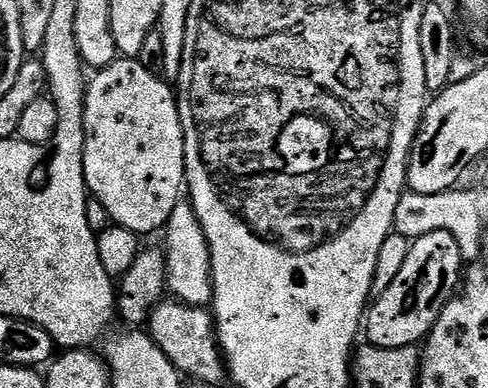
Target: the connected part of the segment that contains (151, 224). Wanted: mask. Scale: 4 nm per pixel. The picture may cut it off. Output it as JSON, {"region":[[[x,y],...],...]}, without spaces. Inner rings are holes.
{"region":[[[116,57],[113,64],[98,71],[94,77],[92,82],[90,79],[86,83],[83,96],[83,175],[90,197],[105,204],[107,217],[116,226],[124,226],[140,236],[154,230],[162,231],[169,216],[173,216],[173,208],[177,208],[184,197],[187,162],[189,166],[189,142],[181,124],[176,91],[172,87],[170,90],[156,71],[145,68],[134,58]]]}

